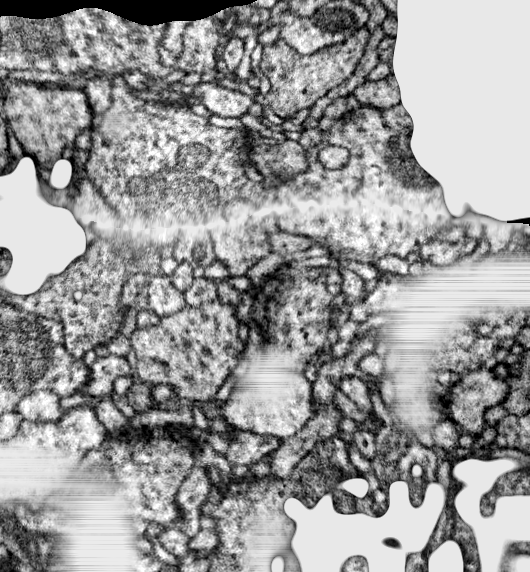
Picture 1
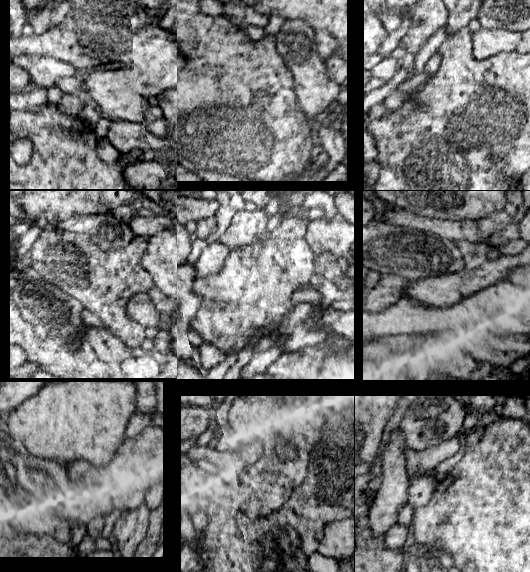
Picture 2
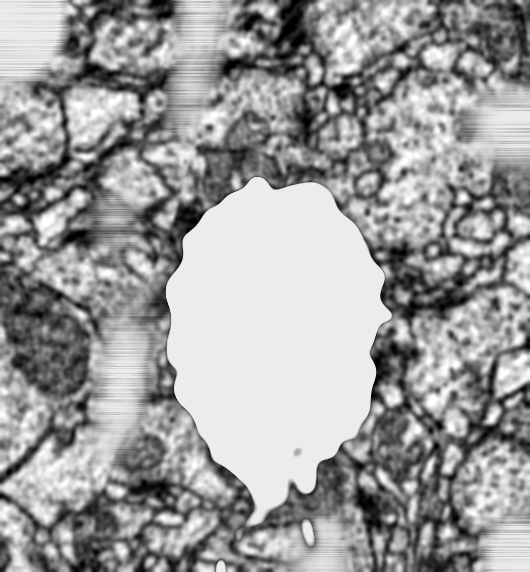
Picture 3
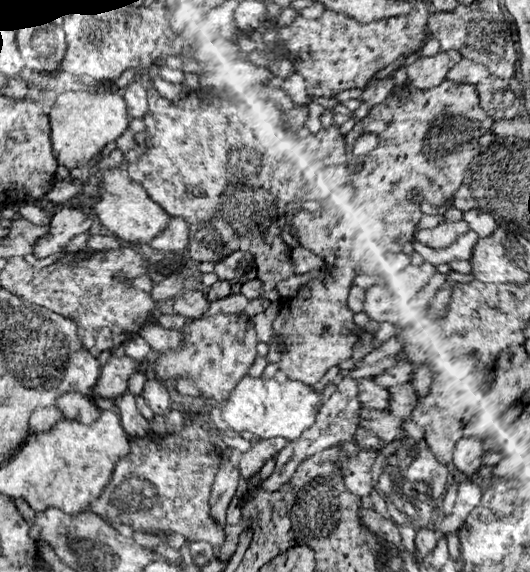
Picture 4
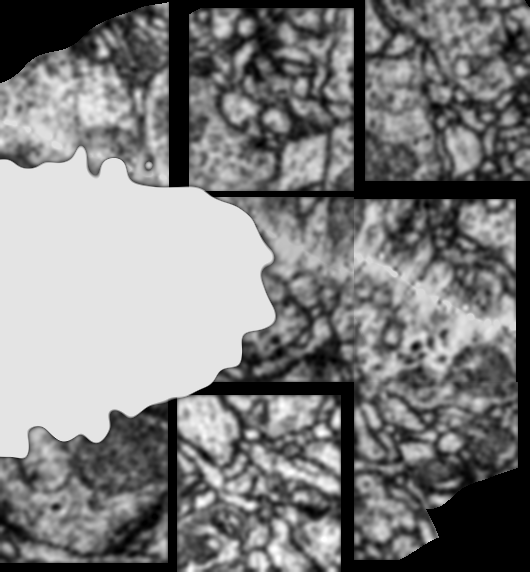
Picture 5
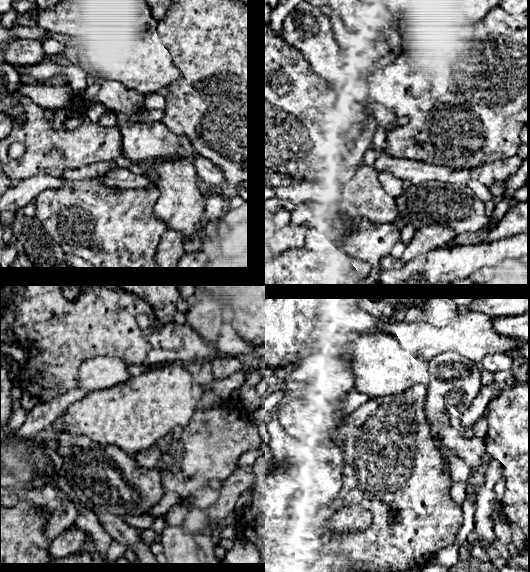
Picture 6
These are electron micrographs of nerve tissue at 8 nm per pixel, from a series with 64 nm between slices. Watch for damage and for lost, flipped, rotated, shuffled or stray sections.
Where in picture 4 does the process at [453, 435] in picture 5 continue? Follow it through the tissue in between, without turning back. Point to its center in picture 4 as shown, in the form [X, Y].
[485, 224]

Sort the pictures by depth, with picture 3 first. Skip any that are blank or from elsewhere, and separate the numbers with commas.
3, 4, 1, 5, 6, 2

